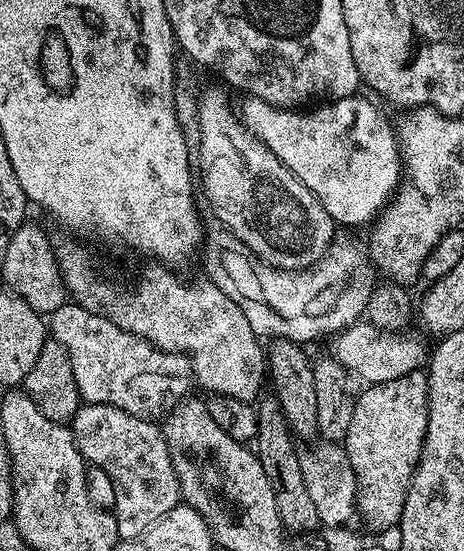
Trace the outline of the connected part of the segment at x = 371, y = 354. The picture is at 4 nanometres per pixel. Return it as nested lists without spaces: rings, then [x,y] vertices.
[[[365,319],[353,322],[346,328],[338,337],[338,347],[342,350],[340,360],[349,372],[360,373],[367,384],[391,382],[421,368],[427,362],[428,345],[426,349],[425,339],[418,335],[409,336],[406,331],[384,332]]]

